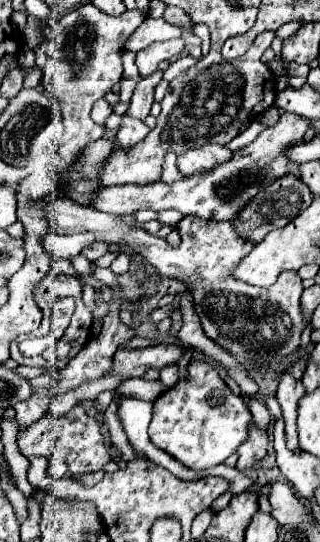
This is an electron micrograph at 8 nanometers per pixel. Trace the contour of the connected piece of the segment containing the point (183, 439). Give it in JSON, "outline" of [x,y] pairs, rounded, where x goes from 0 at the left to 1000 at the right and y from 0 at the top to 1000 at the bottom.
{"outline":[[[594,662],[575,699],[488,732],[463,788],[469,814],[594,865],[650,865],[700,854],[769,810],[781,758],[756,732],[731,729],[681,685],[625,662]]]}

